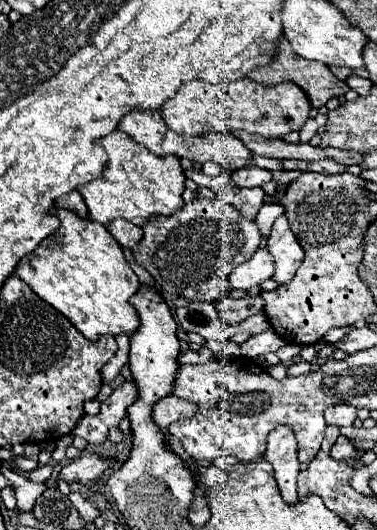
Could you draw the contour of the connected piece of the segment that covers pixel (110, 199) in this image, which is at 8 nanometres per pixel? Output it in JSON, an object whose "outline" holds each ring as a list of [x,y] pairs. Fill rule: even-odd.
{"outline":[[[111,131],[107,137],[99,139],[99,145],[103,145],[109,155],[109,171],[103,171],[101,177],[79,187],[79,193],[83,195],[89,207],[89,217],[93,221],[109,225],[113,219],[121,217],[141,227],[151,215],[171,215],[183,207],[181,193],[185,189],[185,175],[175,155],[151,155],[151,151],[135,143],[123,131]]]}

